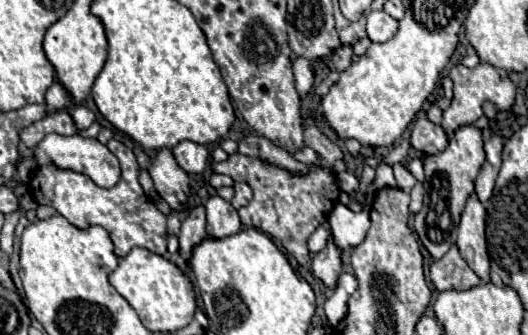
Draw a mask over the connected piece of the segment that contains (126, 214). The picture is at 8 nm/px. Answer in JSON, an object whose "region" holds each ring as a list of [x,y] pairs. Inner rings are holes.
{"region":[[[116,139],[110,140],[107,147],[117,156],[121,166],[121,180],[113,188],[109,188],[109,190],[99,188],[85,174],[77,174],[73,170],[63,170],[63,168],[57,168],[55,164],[43,164],[43,166],[39,166],[29,182],[32,197],[39,204],[53,206],[61,216],[65,216],[77,228],[87,228],[91,224],[105,228],[115,244],[115,254],[119,258],[127,256],[129,250],[135,246],[147,248],[155,254],[165,254],[167,252],[167,236],[165,236],[167,218],[155,208],[153,201],[145,196],[145,192],[137,180],[139,164],[132,149]]]}

